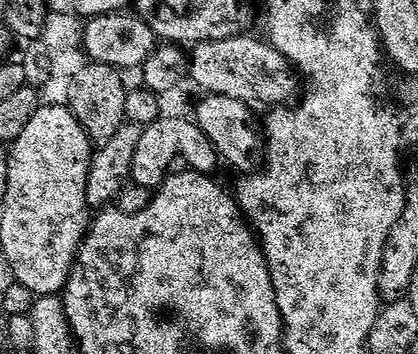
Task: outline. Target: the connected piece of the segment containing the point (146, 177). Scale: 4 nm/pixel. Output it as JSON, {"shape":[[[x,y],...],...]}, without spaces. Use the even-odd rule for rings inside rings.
{"shape":[[[161,114],[157,120],[141,128],[138,144],[134,146],[134,157],[131,158],[128,179],[141,188],[156,189],[165,179],[169,163],[176,156],[182,156],[188,167],[195,172],[212,173],[213,167],[219,164],[219,157],[213,148],[213,143],[203,134],[203,130],[192,119],[184,120],[181,116],[166,116]],[[166,167],[166,168],[165,168]]]}

